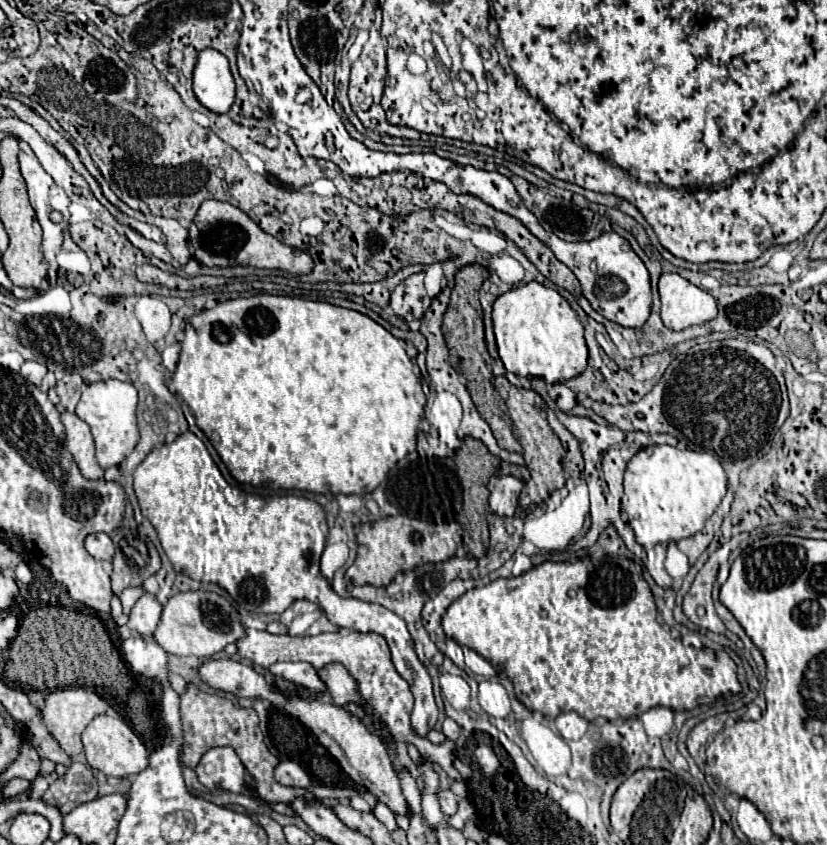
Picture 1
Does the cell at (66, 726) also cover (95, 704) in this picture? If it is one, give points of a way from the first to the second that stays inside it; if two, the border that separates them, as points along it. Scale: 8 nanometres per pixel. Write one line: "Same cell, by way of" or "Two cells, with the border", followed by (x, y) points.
Same cell, by way of (74, 708)

